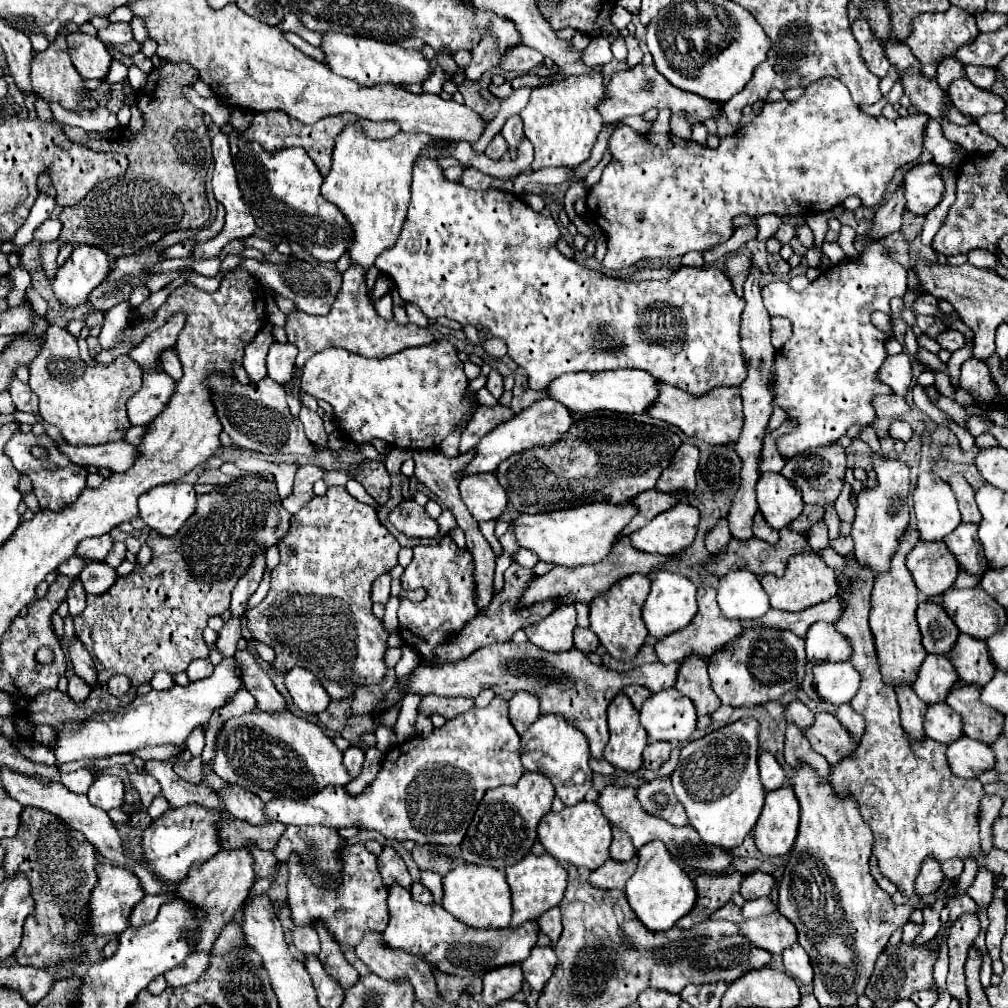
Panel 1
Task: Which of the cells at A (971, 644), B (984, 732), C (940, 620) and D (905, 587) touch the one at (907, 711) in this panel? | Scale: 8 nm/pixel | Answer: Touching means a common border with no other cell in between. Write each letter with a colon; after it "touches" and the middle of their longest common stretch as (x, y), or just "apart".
A: apart
B: apart
C: apart
D: touches (903, 682)

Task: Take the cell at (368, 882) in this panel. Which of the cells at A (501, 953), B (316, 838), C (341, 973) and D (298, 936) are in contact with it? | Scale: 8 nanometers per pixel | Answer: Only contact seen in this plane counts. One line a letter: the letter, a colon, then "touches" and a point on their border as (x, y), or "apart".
A: touches (388, 909)
B: touches (340, 872)
C: touches (327, 929)
D: touches (304, 927)

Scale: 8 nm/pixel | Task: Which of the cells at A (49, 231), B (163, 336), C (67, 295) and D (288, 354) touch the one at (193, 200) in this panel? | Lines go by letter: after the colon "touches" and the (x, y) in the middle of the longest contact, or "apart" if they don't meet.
A: touches (59, 233)
B: apart
C: touches (94, 245)
D: apart

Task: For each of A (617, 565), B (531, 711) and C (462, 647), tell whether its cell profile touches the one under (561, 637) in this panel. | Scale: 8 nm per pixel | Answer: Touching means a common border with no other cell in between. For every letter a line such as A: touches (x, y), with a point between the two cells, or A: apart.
A: touches (565, 603)
B: apart
C: touches (542, 618)

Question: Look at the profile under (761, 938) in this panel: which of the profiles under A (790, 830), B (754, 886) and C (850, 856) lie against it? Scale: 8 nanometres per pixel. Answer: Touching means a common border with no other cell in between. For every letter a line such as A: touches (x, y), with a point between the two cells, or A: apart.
A: apart
B: apart
C: touches (791, 924)

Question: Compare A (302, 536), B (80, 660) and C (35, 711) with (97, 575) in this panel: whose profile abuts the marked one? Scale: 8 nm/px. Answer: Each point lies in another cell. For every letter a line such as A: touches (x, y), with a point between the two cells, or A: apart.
A: apart
B: apart
C: touches (105, 591)

